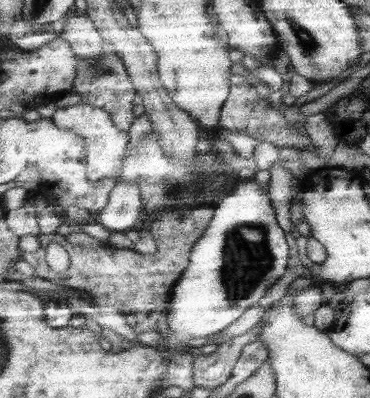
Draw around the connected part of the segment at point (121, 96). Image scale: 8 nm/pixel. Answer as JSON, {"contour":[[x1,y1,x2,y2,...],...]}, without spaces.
{"contour":[[108,48,96,64,90,64,90,62,78,58,78,74,76,74,76,82,74,82,72,92,80,96,80,104,88,104,88,106,94,106,98,110,106,110,112,116,118,130,122,130,122,132,132,130,132,124,136,122,134,96,138,92,132,84,132,76,128,74,128,68,124,66,120,54,116,54]]}

